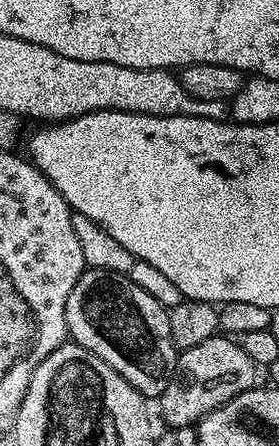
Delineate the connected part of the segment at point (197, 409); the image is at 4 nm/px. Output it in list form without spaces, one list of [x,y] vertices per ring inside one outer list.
[[[218,335],[199,343],[199,347],[180,350],[173,377],[159,398],[164,424],[196,426],[211,411],[254,388],[257,373],[258,366],[247,359],[247,351],[229,335]]]

